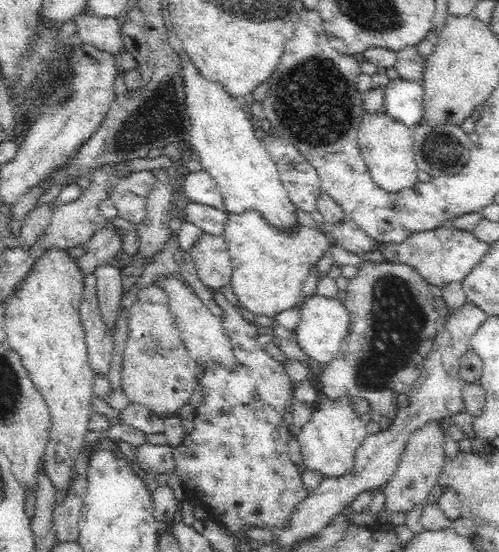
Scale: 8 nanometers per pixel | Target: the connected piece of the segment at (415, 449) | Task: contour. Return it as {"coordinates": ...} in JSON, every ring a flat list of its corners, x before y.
{"coordinates":[[429,423,411,435,404,452,400,455,395,473,379,486,379,490,385,495,384,516,413,511,415,507,427,501,427,495,433,491,442,470,444,436,439,423]]}

